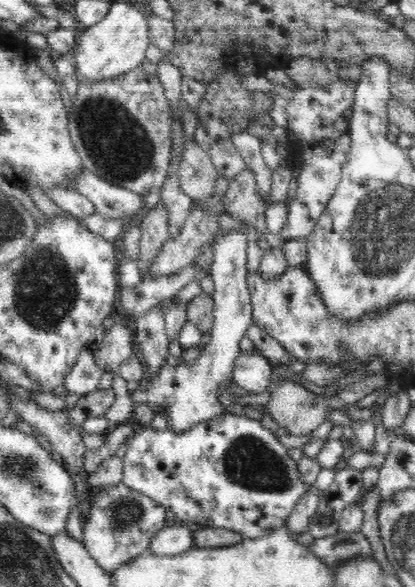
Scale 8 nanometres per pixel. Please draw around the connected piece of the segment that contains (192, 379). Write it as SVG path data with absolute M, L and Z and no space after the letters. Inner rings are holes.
M230 230L227 234L220 234L214 244L214 259L211 264L211 277L214 282L213 298L213 325L210 330L210 340L203 348L199 356L190 361L178 361L176 366L168 364L163 360L162 366L157 370L150 382L144 382L141 389L130 394L134 402L147 402L156 413L160 412L167 417L170 431L189 431L191 426L195 427L196 423L214 418L224 413L224 408L218 401L218 390L224 380L232 379L232 370L236 358L243 351L243 341L248 332L248 327L252 322L252 303L250 300L250 291L248 291L248 281L246 281L247 272L247 244L248 235L242 230ZM160 406L166 406L167 409L160 411Z

